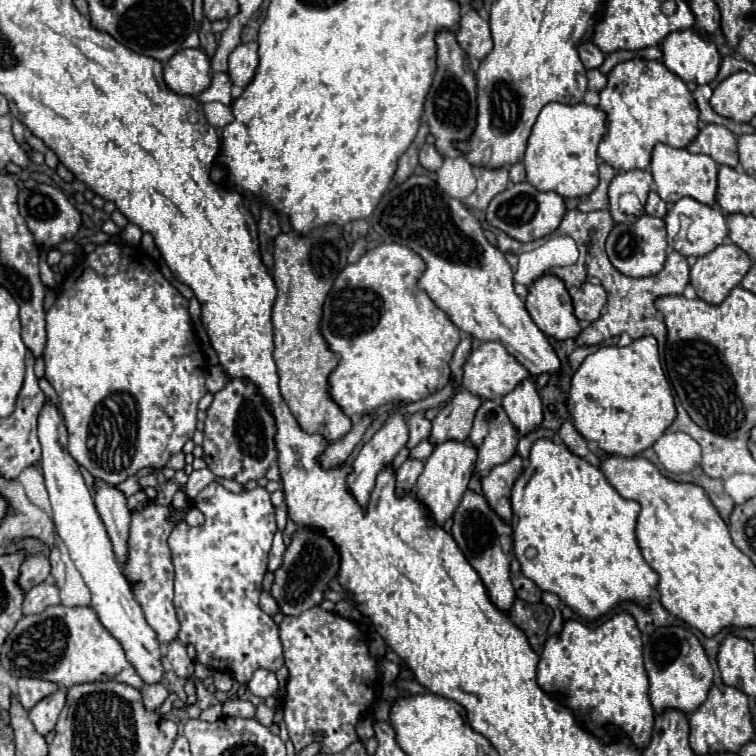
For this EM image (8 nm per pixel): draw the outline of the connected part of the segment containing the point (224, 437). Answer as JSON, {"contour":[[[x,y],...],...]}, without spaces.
{"contour":[[[235,377],[215,393],[215,399],[207,409],[203,451],[207,469],[219,479],[233,479],[245,485],[247,481],[265,477],[271,463],[277,461],[275,417],[255,383]]]}

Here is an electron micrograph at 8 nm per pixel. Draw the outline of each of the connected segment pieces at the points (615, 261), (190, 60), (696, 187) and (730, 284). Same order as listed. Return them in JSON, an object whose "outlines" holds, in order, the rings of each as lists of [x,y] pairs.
{"outlines":[[[[641,215],[635,223],[625,225],[625,223],[617,223],[613,225],[607,243],[605,243],[607,255],[611,265],[627,275],[627,277],[649,277],[649,275],[657,275],[663,269],[665,257],[667,257],[667,233],[663,227],[663,219],[659,217],[651,217],[651,215]]],[[[181,49],[163,65],[163,77],[173,93],[197,97],[211,83],[211,65],[203,49]]],[[[657,143],[651,157],[651,173],[655,191],[665,203],[675,203],[681,197],[693,197],[701,203],[715,205],[715,193],[717,193],[717,163],[707,155],[693,155],[687,149],[675,149],[665,143]]],[[[727,241],[699,257],[689,271],[689,279],[703,301],[719,305],[729,291],[741,283],[749,267],[751,259],[747,253]]]]}

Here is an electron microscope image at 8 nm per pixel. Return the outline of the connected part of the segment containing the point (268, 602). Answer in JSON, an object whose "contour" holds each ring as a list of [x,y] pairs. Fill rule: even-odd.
{"contour":[[[263,591],[261,593],[261,599],[259,599],[259,607],[267,613],[267,615],[275,615],[279,613],[279,607],[277,607],[277,601],[269,595],[269,591]]]}

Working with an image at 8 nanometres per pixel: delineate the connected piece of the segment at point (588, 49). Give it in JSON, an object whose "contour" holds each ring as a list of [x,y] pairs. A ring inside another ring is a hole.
{"contour":[[[585,41],[579,45],[579,57],[581,57],[585,69],[597,69],[605,59],[605,55],[593,45],[593,41]]]}

